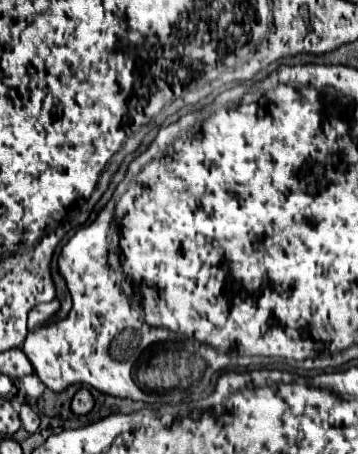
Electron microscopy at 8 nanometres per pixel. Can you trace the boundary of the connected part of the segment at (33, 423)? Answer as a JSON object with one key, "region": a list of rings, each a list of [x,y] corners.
{"region":[[[23,404],[23,406],[21,406],[19,416],[21,416],[23,428],[25,428],[29,434],[33,434],[33,432],[39,428],[39,414],[37,414],[29,404]]]}

